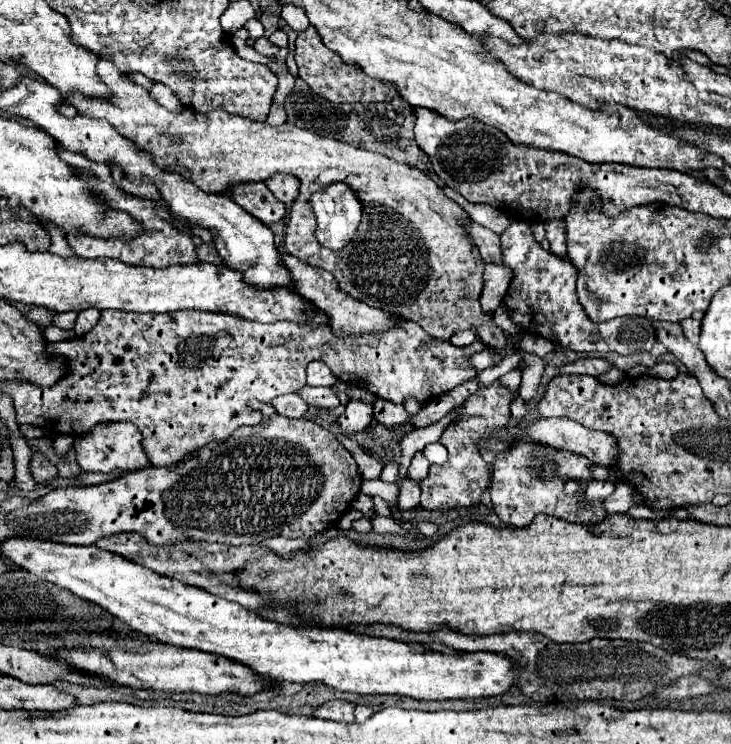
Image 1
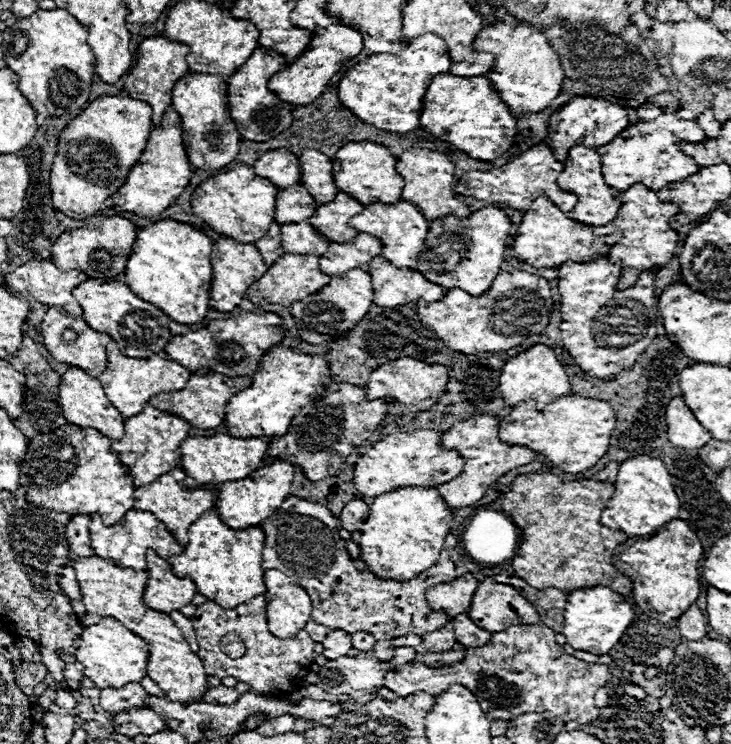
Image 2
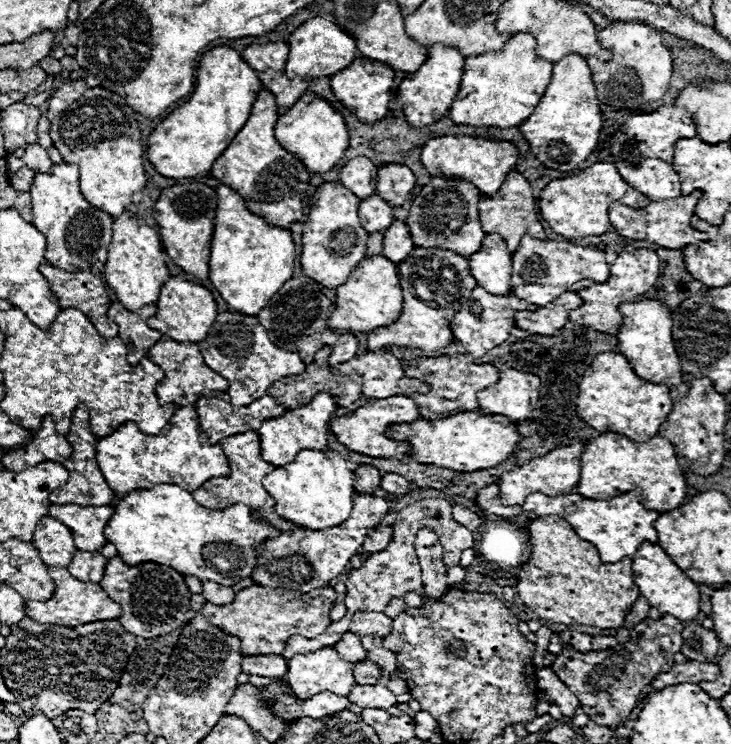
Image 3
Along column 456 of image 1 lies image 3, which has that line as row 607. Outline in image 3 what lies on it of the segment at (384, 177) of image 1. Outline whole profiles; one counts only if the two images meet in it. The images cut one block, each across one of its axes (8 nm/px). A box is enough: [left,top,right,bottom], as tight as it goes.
[202,586,336,656]

